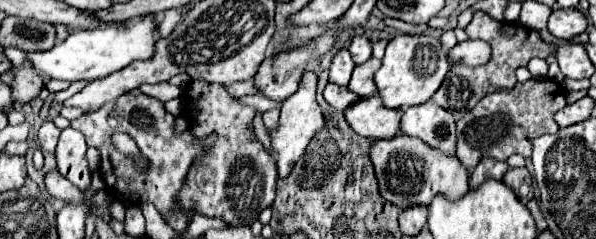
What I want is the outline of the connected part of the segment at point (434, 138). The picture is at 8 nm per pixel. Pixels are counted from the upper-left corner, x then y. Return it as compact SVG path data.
M431 100L421 106L405 108L399 130L401 134L423 140L425 144L429 144L431 148L437 148L445 156L455 154L455 148L457 148L455 118Z

